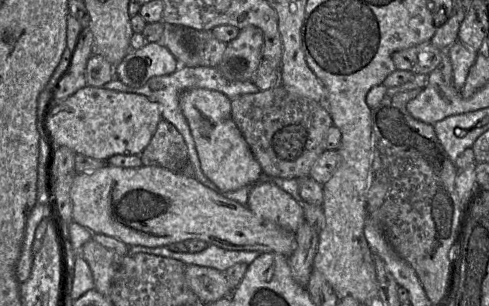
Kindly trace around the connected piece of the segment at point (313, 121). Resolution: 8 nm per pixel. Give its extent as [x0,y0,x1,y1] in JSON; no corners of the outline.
[231,85,334,179]

